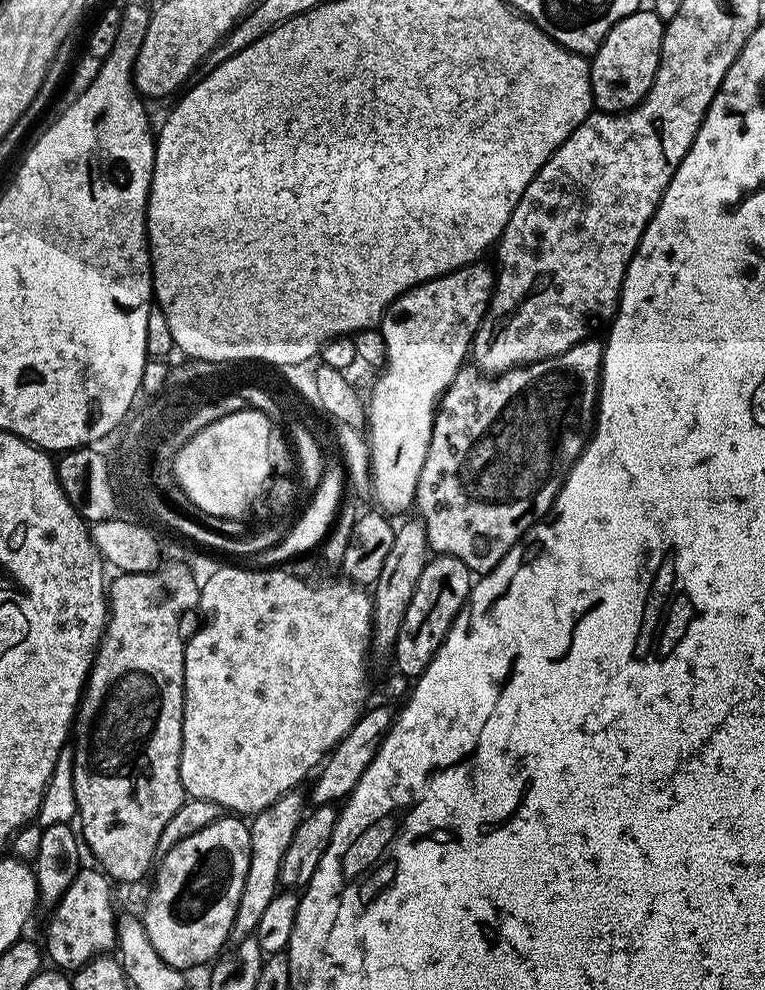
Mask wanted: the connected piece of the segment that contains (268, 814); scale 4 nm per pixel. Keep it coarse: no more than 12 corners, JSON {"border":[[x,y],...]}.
{"border":[[287,792],[251,817],[250,866],[231,939],[253,935],[281,891],[280,867],[306,811]]}

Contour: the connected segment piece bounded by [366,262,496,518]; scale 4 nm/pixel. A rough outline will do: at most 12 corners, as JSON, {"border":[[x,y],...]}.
{"border":[[496,274],[404,292],[366,396],[375,507],[416,503],[436,407],[469,359]]}

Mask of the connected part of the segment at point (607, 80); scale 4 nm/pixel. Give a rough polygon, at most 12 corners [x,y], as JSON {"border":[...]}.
{"border":[[622,18],[592,53],[599,111],[635,108],[656,77],[666,22]]}

